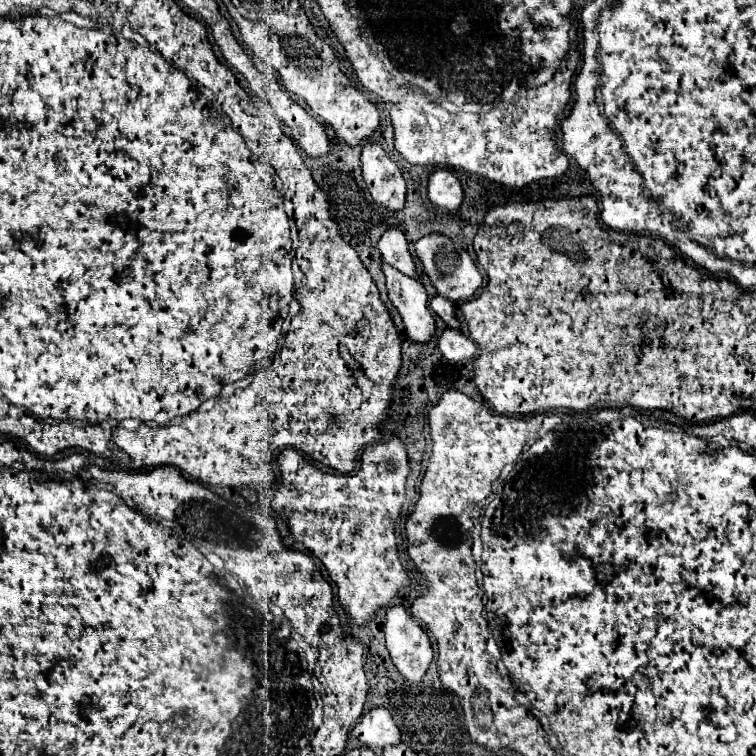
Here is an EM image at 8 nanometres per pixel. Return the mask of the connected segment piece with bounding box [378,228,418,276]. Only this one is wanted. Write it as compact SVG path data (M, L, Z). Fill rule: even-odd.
M386 230L378 242L378 250L382 252L382 260L386 264L392 264L396 270L406 272L406 276L418 276L412 254L408 250L408 242L400 230Z

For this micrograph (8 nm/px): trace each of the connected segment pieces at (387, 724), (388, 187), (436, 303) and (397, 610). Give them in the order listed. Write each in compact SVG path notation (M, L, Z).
M374 708L354 726L352 738L368 748L386 748L400 742L400 730L386 708Z
M368 142L362 150L364 182L376 204L398 212L406 204L406 182L400 168L384 154L380 144Z
M436 296L432 302L430 302L430 308L440 316L440 320L444 322L446 328L452 328L452 330L458 330L460 328L460 322L456 318L456 306L452 302L448 302L446 298L442 296Z
M398 604L386 614L384 634L386 648L398 672L410 682L420 682L434 654L426 632L410 614L406 614L404 606Z

